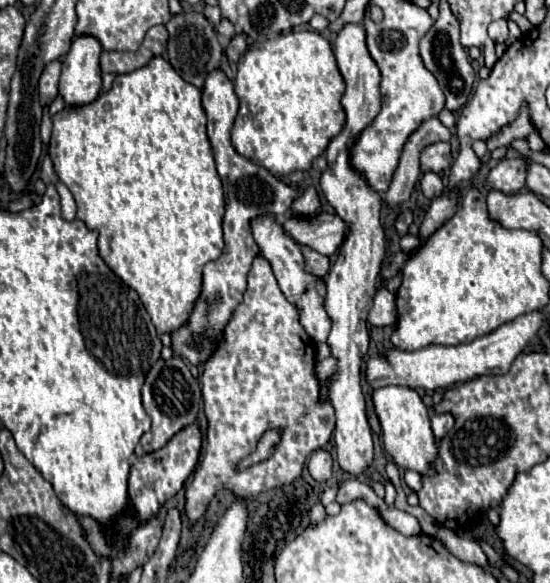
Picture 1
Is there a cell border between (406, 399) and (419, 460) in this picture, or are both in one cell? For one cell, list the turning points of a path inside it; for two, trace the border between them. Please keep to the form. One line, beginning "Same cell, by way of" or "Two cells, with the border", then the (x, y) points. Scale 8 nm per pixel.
Same cell, by way of (415, 425)

